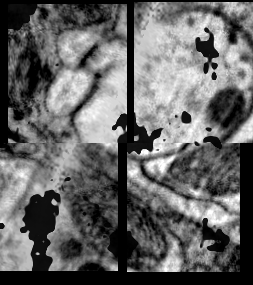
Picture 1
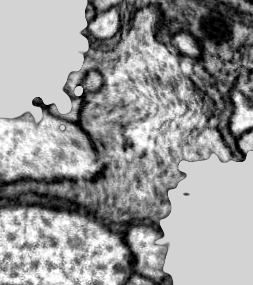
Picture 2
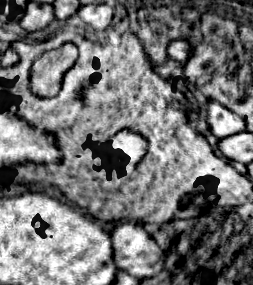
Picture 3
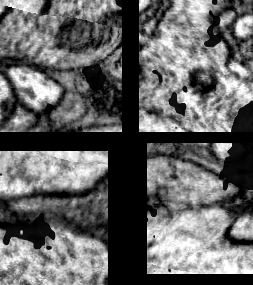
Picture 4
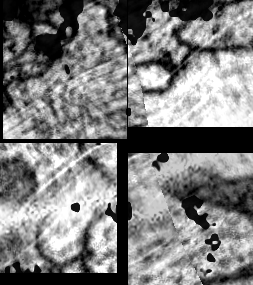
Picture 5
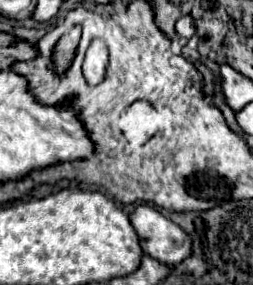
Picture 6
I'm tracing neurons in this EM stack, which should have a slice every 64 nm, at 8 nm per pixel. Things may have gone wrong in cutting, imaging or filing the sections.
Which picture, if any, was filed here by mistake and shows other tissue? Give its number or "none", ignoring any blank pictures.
1

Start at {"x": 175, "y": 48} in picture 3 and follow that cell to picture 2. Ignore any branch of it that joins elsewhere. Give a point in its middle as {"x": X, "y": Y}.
{"x": 186, "y": 44}

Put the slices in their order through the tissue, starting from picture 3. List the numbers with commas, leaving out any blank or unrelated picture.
3, 6, 2, 5, 4

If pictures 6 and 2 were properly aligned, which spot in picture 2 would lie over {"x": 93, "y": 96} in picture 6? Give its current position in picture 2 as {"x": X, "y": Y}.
{"x": 82, "y": 104}

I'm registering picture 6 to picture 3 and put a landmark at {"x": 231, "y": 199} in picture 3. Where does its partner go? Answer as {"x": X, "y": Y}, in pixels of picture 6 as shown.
{"x": 239, "y": 184}

